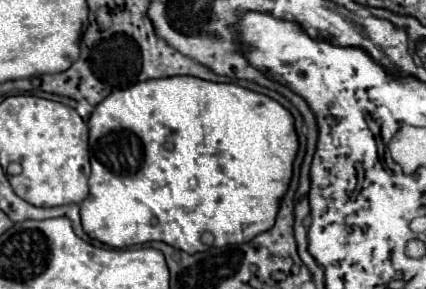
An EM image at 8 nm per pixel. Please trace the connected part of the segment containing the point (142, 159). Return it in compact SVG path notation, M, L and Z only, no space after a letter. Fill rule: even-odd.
M196 77L150 79L144 83L136 83L128 89L118 89L110 93L100 105L96 105L94 113L88 119L88 127L90 127L92 175L88 181L90 195L80 203L82 227L92 239L98 239L100 243L106 243L110 247L132 247L148 241L164 241L186 253L198 253L198 251L206 251L210 245L224 247L224 245L248 243L250 239L268 231L274 225L278 203L288 189L292 177L292 163L298 151L298 135L294 131L294 119L290 111L284 109L278 101L234 83L210 83Z

